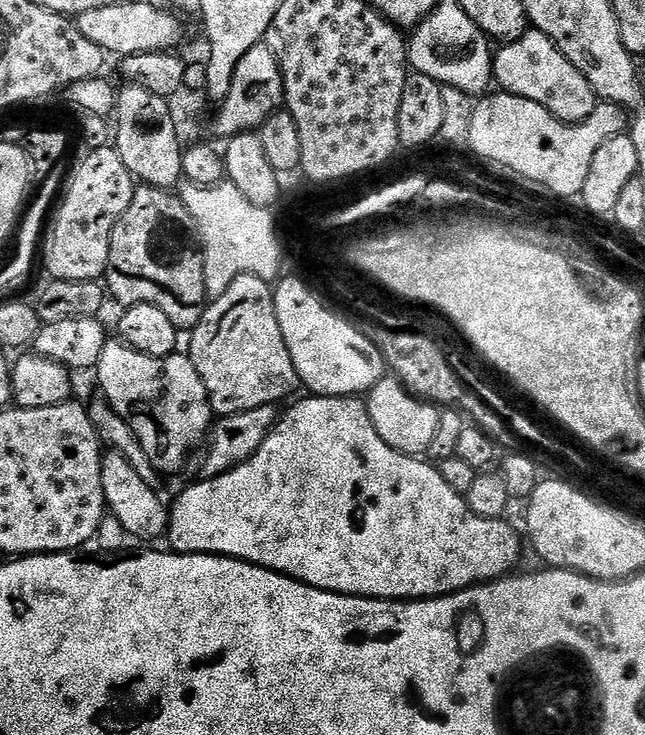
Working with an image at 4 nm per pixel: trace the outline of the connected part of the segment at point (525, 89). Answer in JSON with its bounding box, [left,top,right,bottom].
[492,30,598,124]

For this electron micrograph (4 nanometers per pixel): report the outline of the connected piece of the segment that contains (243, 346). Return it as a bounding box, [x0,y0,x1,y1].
[186,276,300,417]

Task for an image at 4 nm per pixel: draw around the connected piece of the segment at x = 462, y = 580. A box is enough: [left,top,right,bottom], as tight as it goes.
[166,394,520,600]

